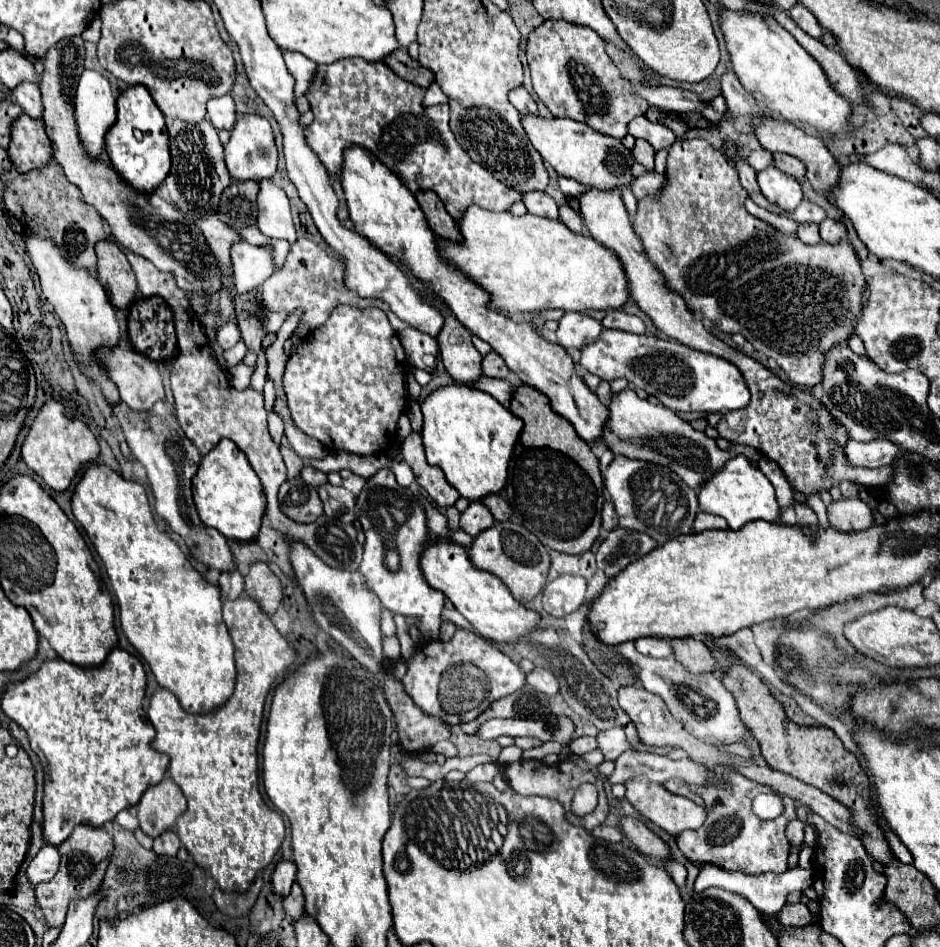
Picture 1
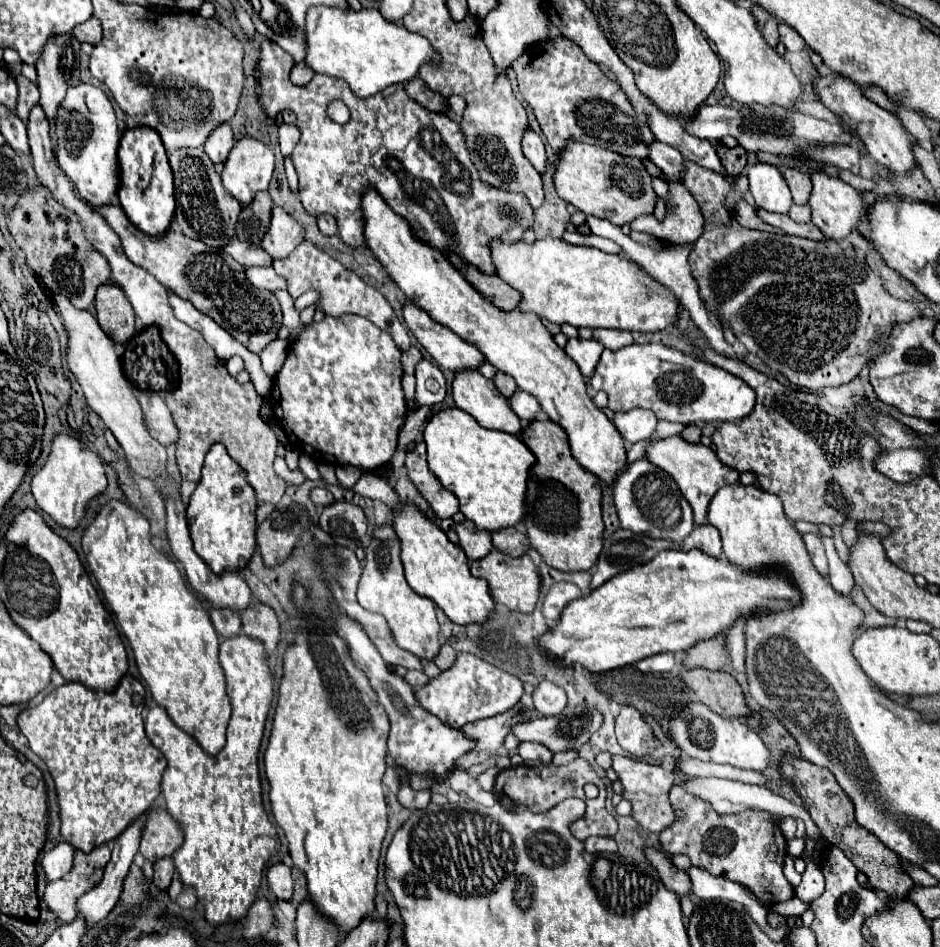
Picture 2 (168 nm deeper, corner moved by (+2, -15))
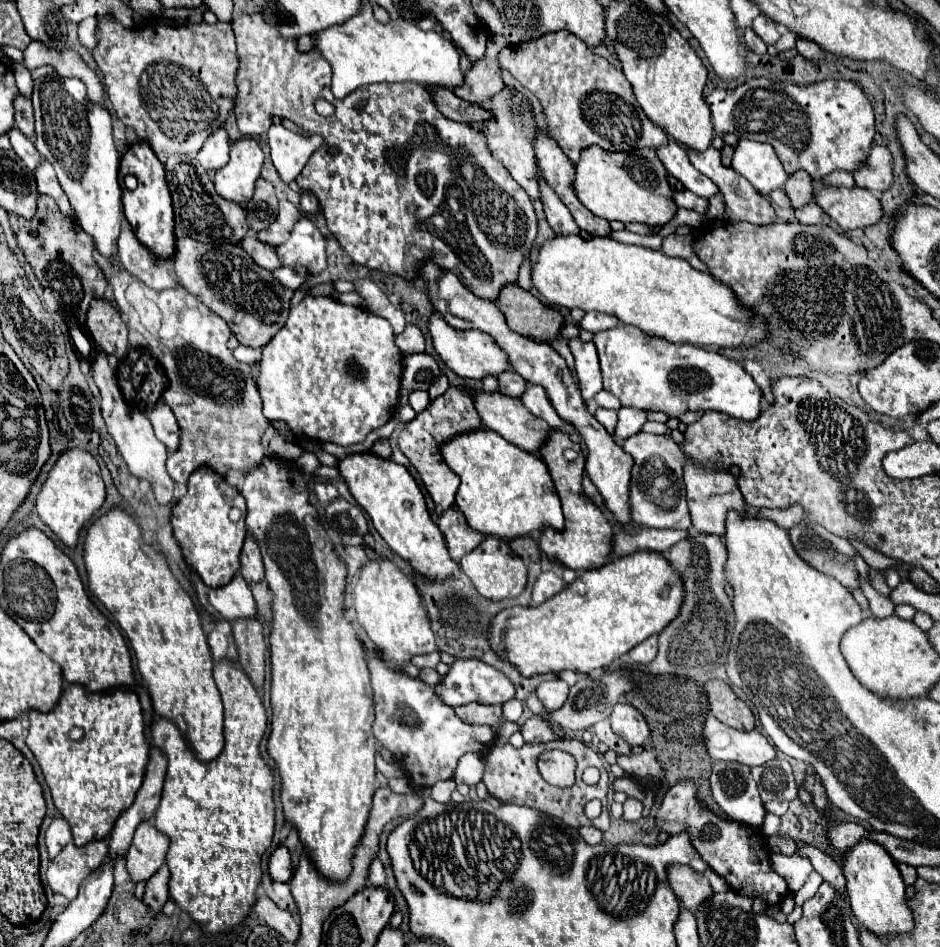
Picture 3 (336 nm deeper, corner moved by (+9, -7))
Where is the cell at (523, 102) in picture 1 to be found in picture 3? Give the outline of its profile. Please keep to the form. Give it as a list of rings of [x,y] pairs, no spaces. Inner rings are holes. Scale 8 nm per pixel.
[[[540,180],[540,192],[542,192],[542,204],[548,218],[548,224],[556,234],[580,234],[580,228],[572,220],[572,214],[568,208],[560,202],[556,192],[546,184],[546,180]]]

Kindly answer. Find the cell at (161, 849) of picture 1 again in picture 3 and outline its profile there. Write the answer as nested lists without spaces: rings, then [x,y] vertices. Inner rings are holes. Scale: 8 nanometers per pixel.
[[[164,864],[148,882],[146,882],[146,890],[144,890],[144,904],[150,908],[150,912],[160,912],[164,902],[168,900],[168,880],[170,880],[170,872],[168,866]]]

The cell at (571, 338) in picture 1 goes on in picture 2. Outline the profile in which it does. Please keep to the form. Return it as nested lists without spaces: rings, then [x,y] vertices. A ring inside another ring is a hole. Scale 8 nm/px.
[[[569,338],[565,344],[565,354],[579,366],[579,370],[585,378],[591,378],[601,352],[603,352],[603,344],[599,344],[597,340]]]

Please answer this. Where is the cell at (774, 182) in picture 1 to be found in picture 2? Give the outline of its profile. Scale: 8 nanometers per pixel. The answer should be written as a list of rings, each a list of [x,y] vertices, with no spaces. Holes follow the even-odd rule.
[[[765,162],[755,164],[749,168],[747,178],[749,178],[749,190],[759,208],[765,208],[777,214],[789,212],[793,204],[791,192],[777,166],[771,166]]]

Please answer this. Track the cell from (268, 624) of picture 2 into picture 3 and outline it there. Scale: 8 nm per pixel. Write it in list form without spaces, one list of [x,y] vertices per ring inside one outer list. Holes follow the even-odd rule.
[[[258,618],[250,620],[236,620],[232,624],[234,630],[234,642],[238,648],[238,664],[246,672],[246,676],[252,680],[256,690],[262,690],[264,682],[264,634],[262,624]]]

